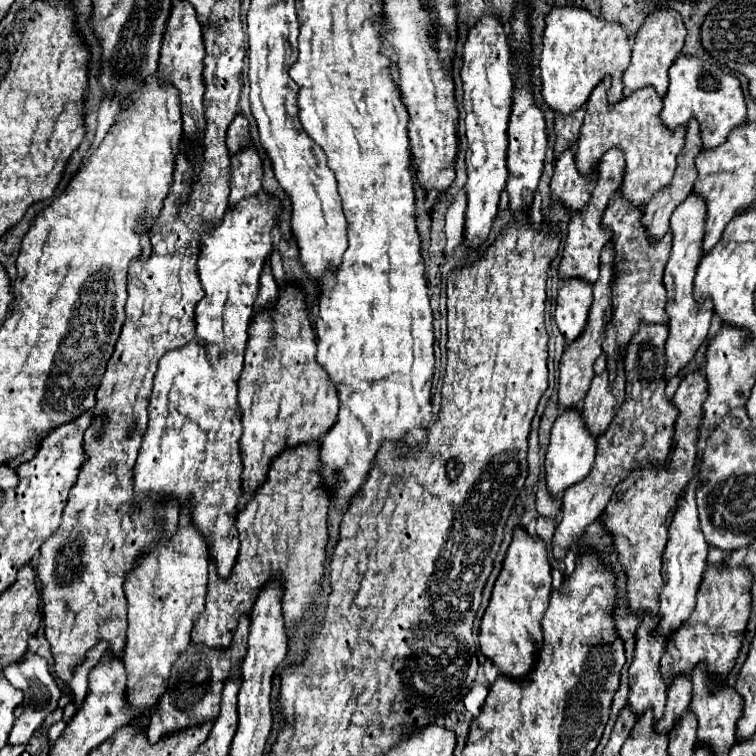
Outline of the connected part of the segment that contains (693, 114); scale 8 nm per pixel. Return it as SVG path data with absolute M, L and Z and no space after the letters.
M678 56L674 64L670 66L670 88L668 94L664 96L664 108L660 112L660 120L668 130L676 130L688 124L690 118L696 118L700 124L700 138L702 138L702 150L712 150L718 148L720 144L726 142L728 132L732 132L736 126L744 124L746 120L746 102L742 96L742 88L738 78L726 74L716 60L698 60L698 58L688 58L688 56Z

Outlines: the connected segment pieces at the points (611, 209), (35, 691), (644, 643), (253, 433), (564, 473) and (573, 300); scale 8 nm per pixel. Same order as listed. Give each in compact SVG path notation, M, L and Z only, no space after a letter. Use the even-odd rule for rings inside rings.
M620 192L612 196L612 204L608 204L602 216L602 228L610 230L610 240L614 248L614 280L612 280L612 320L606 326L606 338L602 342L602 350L606 356L606 370L610 382L614 382L618 364L626 356L626 348L640 324L668 324L668 316L664 312L666 306L666 290L662 284L664 264L668 260L672 238L666 234L656 246L648 242L644 226L640 224L640 210L630 208L620 200Z
M26 652L24 660L20 664L12 664L4 670L4 676L8 676L10 684L20 688L24 692L24 712L16 718L14 722L14 728L10 732L10 744L16 746L16 744L28 744L28 740L32 738L34 730L44 722L44 718L58 708L58 700L62 696L56 680L52 678L50 674L50 668L48 668L48 662L44 658L40 658L38 654L32 654L32 652Z
M644 616L644 622L640 624L636 632L636 652L634 660L628 670L628 682L630 682L630 694L628 694L628 708L634 716L642 716L646 710L654 712L654 722L658 722L664 714L664 704L666 704L666 684L662 682L660 676L660 658L664 654L664 644L666 640L660 640L652 636L652 630L656 628L656 618Z
M286 288L278 296L278 304L272 312L262 312L256 316L248 329L246 362L238 382L238 404L242 412L242 438L240 438L240 456L242 456L242 494L238 498L238 512L254 498L256 490L266 482L270 464L274 456L288 448L302 444L318 444L322 436L336 424L338 418L338 400L336 390L328 384L328 374L316 364L316 336L308 320L304 298L296 288Z
M564 410L554 420L554 426L550 432L550 444L548 444L546 460L544 460L546 486L552 494L552 498L560 498L566 488L582 482L588 476L588 472L592 470L592 464L594 464L594 454L596 454L596 440L584 428L580 412L578 410Z
M564 280L556 300L556 324L568 342L580 338L586 328L588 312L592 306L592 288L580 284L580 280Z

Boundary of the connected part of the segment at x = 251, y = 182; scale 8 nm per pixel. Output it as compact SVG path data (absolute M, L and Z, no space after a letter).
M244 148L238 154L232 156L232 178L230 178L230 202L232 208L240 200L248 196L256 196L262 188L262 162L256 154L256 150Z

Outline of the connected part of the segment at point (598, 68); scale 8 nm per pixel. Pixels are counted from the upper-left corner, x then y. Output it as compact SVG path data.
M554 8L546 16L542 42L542 98L552 112L568 116L580 110L586 104L590 92L604 80L604 76L612 78L612 86L608 90L610 106L614 106L622 98L622 72L630 64L630 46L628 34L618 24L594 18L584 8Z

